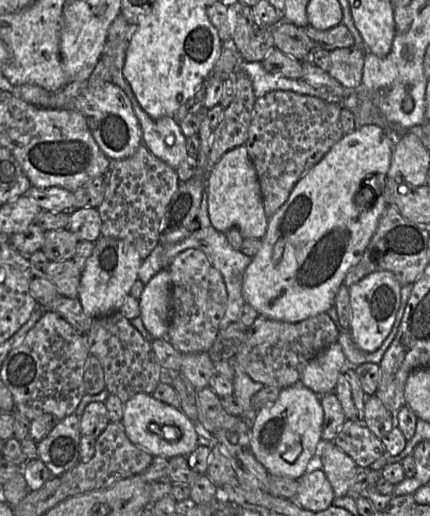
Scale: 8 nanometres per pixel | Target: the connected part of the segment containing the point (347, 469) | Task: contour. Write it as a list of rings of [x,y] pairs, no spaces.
[[[321,440],[321,469],[328,478],[335,497],[348,494],[357,464],[332,441]]]

